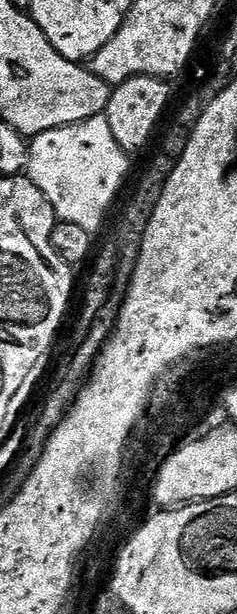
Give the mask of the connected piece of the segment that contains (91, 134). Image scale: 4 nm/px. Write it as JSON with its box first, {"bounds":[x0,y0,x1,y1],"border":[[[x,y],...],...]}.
{"bounds":[26,115,129,235],"border":[[[101,115],[31,138],[26,176],[39,187],[42,195],[46,195],[59,220],[75,223],[87,233],[96,235],[112,200],[124,185],[128,161],[129,154],[114,139],[107,116]]]}

